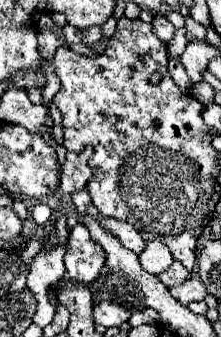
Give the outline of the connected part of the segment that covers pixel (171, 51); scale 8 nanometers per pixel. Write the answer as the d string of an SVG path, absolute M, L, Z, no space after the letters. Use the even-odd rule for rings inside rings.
M182 27L182 29L176 29L174 39L166 43L166 47L168 47L168 57L170 57L170 59L180 57L182 51L186 49L186 43L188 43L188 41L186 41L186 37L184 37L184 27Z

